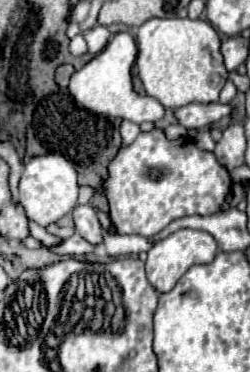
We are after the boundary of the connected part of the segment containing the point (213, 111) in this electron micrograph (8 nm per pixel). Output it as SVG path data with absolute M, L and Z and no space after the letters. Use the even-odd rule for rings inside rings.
M192 104L192 106L182 106L180 110L176 110L176 118L180 120L180 124L184 128L204 128L206 124L212 124L228 114L234 112L232 104Z

